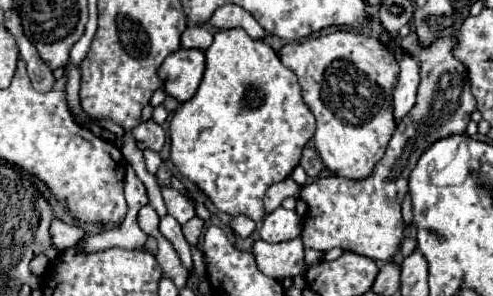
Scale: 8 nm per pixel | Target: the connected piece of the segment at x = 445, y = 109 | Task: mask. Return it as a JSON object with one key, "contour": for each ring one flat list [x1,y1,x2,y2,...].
{"contour":[[449,35,439,37,429,47,421,47,417,51,421,61,417,103,413,111,409,111,409,115,397,123,385,157,381,163,377,163,375,173,369,179,351,181,343,177,323,177,301,187,299,199,309,207,301,233,305,247,323,253,333,247,341,247,375,261,391,261,391,257,399,251,405,227,401,219,401,201,407,195,407,181,417,165,419,155,437,139,465,133,471,113,477,109,467,67,453,55,457,43,457,37]]}

